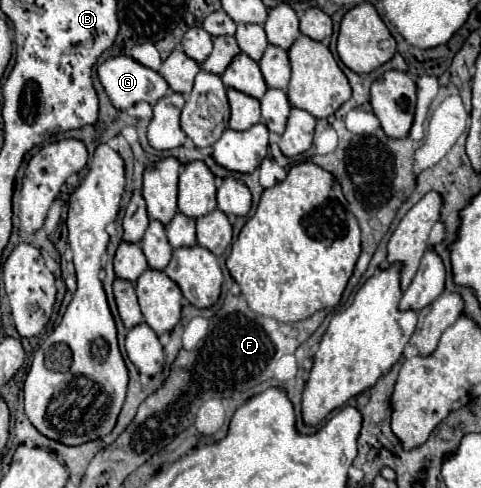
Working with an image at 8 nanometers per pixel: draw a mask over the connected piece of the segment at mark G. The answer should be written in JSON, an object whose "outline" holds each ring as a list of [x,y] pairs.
{"outline":[[[120,55],[104,61],[98,67],[98,77],[112,105],[120,111],[140,101],[154,105],[168,91],[168,83],[158,71],[140,65],[128,55]]]}

